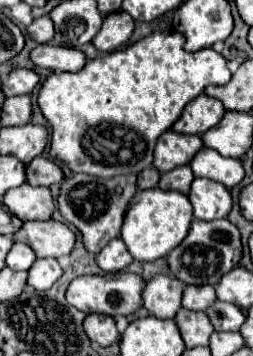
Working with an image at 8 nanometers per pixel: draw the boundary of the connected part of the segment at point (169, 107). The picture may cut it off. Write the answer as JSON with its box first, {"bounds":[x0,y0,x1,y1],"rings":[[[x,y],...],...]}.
{"bounds":[37,32,231,178],"rings":[[[153,32],[121,50],[87,60],[79,72],[51,72],[41,84],[37,98],[41,114],[51,124],[51,158],[63,162],[71,172],[85,172],[101,178],[139,174],[143,168],[151,166],[157,138],[173,126],[185,104],[199,96],[207,84],[221,86],[231,78],[227,60],[221,54],[211,48],[185,52],[183,44],[185,36],[179,32]]]}

